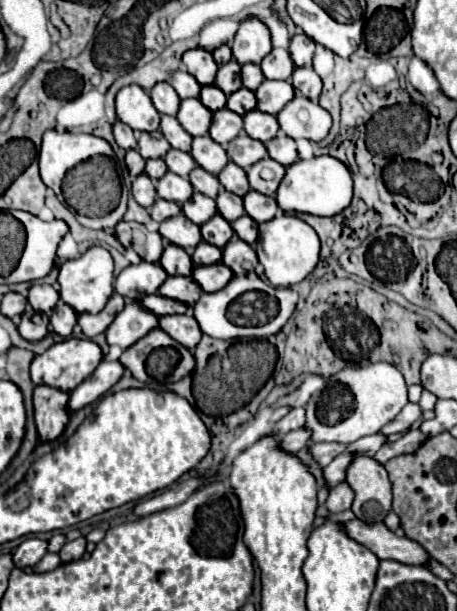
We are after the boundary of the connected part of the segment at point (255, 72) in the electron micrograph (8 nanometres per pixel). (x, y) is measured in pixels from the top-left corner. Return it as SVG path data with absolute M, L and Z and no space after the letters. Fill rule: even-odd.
M243 64L241 66L241 80L243 80L243 86L249 88L249 90L257 90L259 84L263 82L263 74L261 74L261 68L257 64Z

